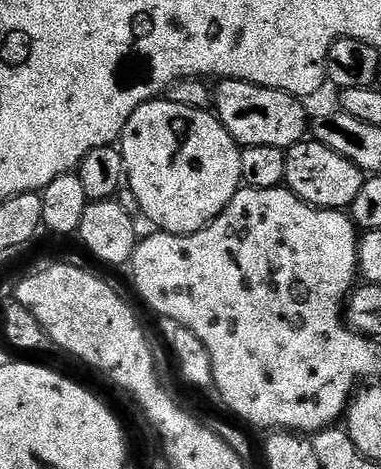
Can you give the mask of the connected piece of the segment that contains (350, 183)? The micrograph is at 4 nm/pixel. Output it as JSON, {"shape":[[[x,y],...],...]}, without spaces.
{"shape":[[[304,140],[288,148],[285,160],[286,189],[292,190],[305,204],[317,207],[318,210],[346,211],[357,200],[365,181],[363,169],[345,156],[337,156],[333,148],[314,140]]]}

